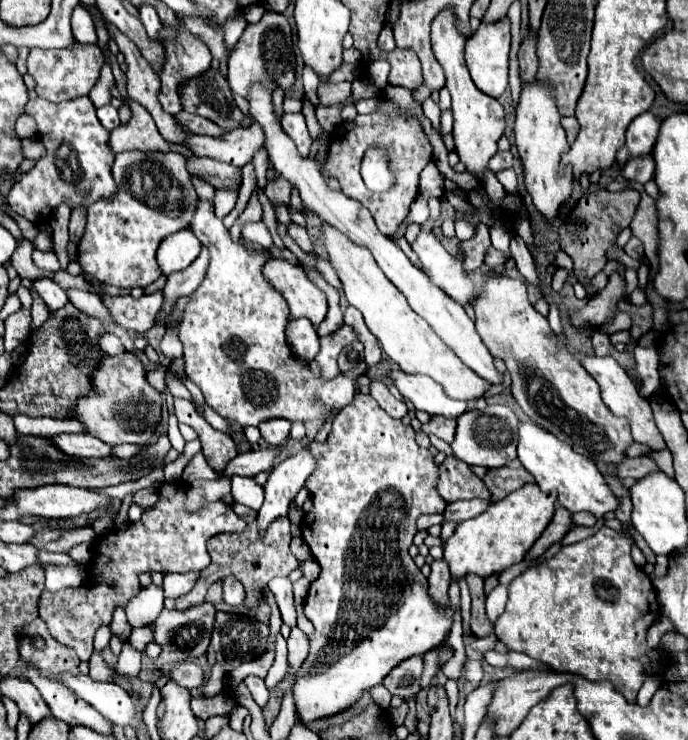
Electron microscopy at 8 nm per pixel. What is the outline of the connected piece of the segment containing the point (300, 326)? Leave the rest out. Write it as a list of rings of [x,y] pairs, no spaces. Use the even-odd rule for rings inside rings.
[[[305,318],[291,320],[287,324],[287,344],[291,346],[291,350],[299,358],[303,358],[307,362],[311,362],[317,356],[319,348],[321,348],[315,326]]]

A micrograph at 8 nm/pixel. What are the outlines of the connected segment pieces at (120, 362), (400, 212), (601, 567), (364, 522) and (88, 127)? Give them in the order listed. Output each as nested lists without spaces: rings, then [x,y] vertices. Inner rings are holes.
[[[129,352],[123,356],[107,356],[93,382],[93,396],[77,404],[77,416],[73,418],[81,420],[91,436],[107,444],[147,444],[155,436],[161,420],[161,394],[149,386],[141,360]]]
[[[381,98],[379,107],[370,115],[357,115],[351,122],[341,122],[333,132],[331,132],[331,158],[329,158],[329,172],[339,180],[341,192],[347,194],[349,198],[357,198],[373,216],[377,222],[377,228],[385,234],[391,236],[399,230],[409,204],[417,196],[417,184],[419,184],[419,172],[431,162],[431,144],[425,138],[421,124],[401,112],[397,106],[393,106],[389,100]],[[373,144],[381,144],[383,148],[389,148],[389,158],[393,164],[393,170],[397,172],[397,188],[385,196],[373,196],[365,188],[361,174],[359,174],[359,164],[365,155],[365,150]]]
[[[607,526],[593,536],[561,548],[549,560],[541,560],[523,570],[509,584],[509,602],[495,622],[497,638],[511,650],[523,652],[557,672],[579,674],[587,680],[611,682],[619,694],[635,702],[637,692],[647,676],[661,672],[661,666],[649,666],[651,652],[645,646],[647,628],[659,618],[659,604],[647,574],[631,560],[633,540]]]
[[[357,394],[353,404],[349,404],[349,408],[343,408],[335,420],[333,420],[333,428],[329,432],[329,438],[325,444],[319,442],[311,442],[309,450],[317,456],[317,468],[315,472],[309,476],[309,480],[305,482],[305,486],[311,492],[311,500],[313,500],[313,510],[309,514],[303,516],[301,522],[301,530],[303,530],[303,540],[307,542],[307,546],[311,548],[313,558],[319,562],[321,566],[321,574],[319,578],[311,584],[309,594],[305,598],[303,604],[303,612],[305,616],[313,622],[315,626],[315,634],[309,638],[311,640],[311,650],[309,656],[305,658],[305,662],[301,664],[299,672],[295,674],[295,686],[293,686],[293,694],[295,694],[295,704],[297,704],[297,714],[301,718],[301,722],[313,722],[317,718],[325,718],[325,716],[333,716],[345,708],[349,708],[351,704],[355,704],[361,696],[363,690],[369,690],[375,684],[381,684],[383,678],[403,660],[411,658],[411,656],[423,656],[425,652],[437,648],[437,644],[441,646],[449,632],[451,632],[451,624],[453,624],[453,616],[455,616],[455,608],[451,606],[451,602],[439,606],[431,596],[429,596],[429,582],[427,578],[421,574],[421,570],[415,566],[413,558],[409,556],[409,546],[413,544],[413,536],[417,534],[415,528],[415,520],[421,514],[441,514],[447,506],[445,500],[441,500],[441,496],[435,490],[435,478],[437,478],[437,466],[433,462],[433,454],[421,446],[417,446],[415,442],[415,430],[407,424],[403,424],[401,420],[391,418],[371,396],[367,394]]]
[[[79,96],[69,102],[51,104],[49,100],[29,100],[25,112],[35,120],[37,134],[45,146],[45,156],[39,158],[27,174],[15,182],[7,194],[9,206],[31,222],[47,218],[61,202],[69,202],[71,208],[81,204],[89,206],[99,198],[111,198],[115,182],[111,176],[111,164],[115,154],[109,148],[109,132],[99,124],[95,106],[89,96]]]

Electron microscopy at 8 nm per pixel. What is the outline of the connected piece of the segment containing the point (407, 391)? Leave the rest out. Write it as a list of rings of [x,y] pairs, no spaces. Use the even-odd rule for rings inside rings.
[[[401,370],[391,372],[393,384],[399,388],[399,392],[413,402],[417,410],[439,414],[445,418],[457,418],[463,412],[467,412],[467,402],[453,400],[445,396],[441,384],[437,384],[429,376],[409,376]]]

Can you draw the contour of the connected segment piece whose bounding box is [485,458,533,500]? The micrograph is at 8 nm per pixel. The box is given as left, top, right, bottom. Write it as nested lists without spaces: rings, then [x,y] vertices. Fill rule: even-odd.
[[[517,458],[501,468],[493,468],[485,476],[485,484],[495,500],[505,498],[509,492],[521,488],[527,482],[533,482],[533,476],[529,476],[529,472],[523,468],[523,464]]]

